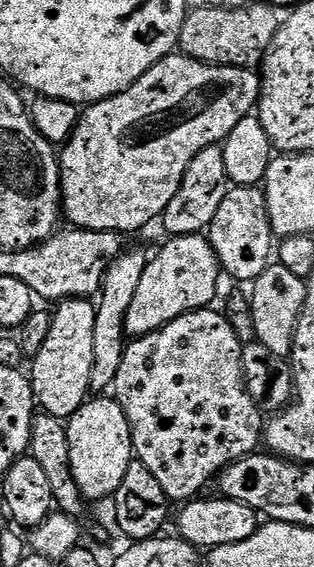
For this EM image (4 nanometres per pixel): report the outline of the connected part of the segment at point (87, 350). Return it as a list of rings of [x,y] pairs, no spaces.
[[[74,297],[70,301],[61,301],[52,313],[50,335],[42,343],[42,351],[31,362],[30,376],[36,404],[41,410],[61,419],[73,417],[90,397],[90,367],[94,364],[94,319],[96,306],[91,300]]]

